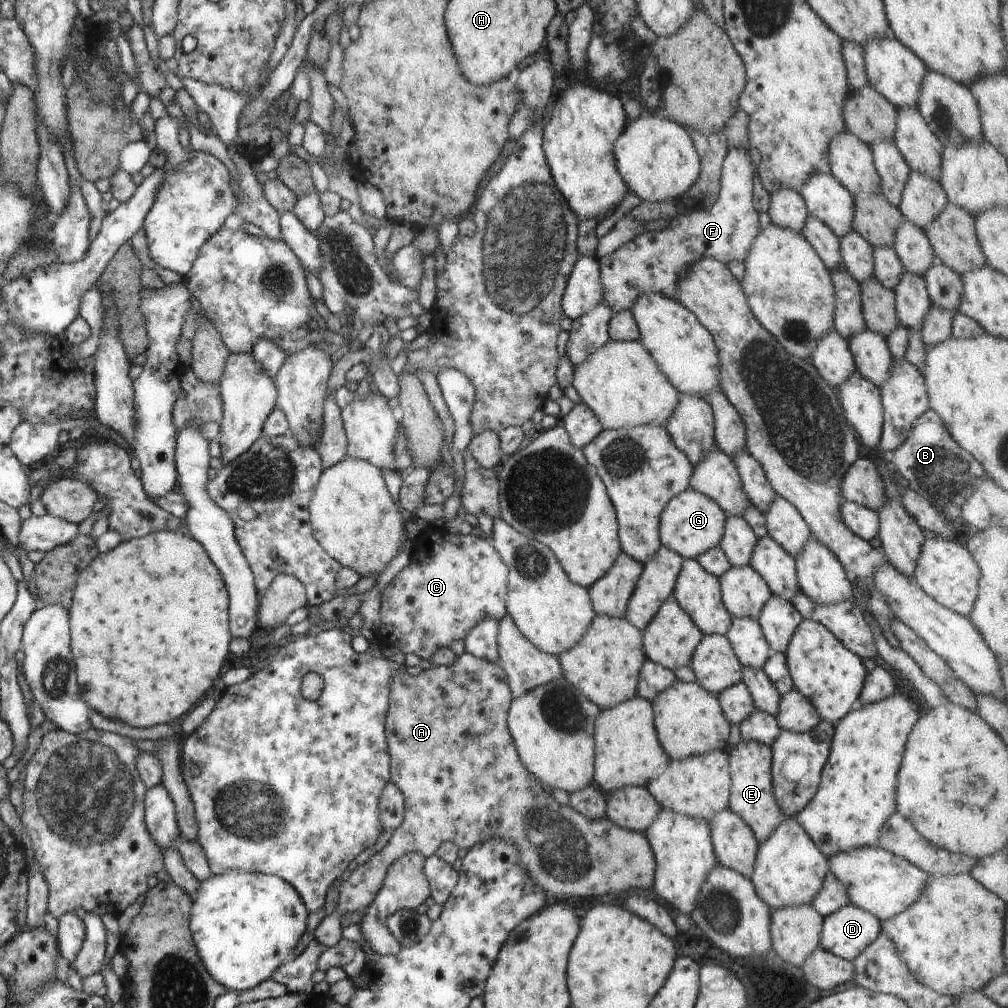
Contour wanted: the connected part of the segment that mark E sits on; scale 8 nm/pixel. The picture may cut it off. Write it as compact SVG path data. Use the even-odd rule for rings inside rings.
M744 741L725 751L729 757L731 796L729 808L752 828L758 842L766 841L786 817L777 806L772 793L771 746L759 741Z

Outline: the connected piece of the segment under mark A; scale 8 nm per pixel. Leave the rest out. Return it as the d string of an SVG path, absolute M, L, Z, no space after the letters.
M465 651L462 656L457 656L456 661L451 666L446 667L445 665L434 664L431 668L423 670L417 676L411 676L408 673L404 674L399 667L395 665L391 679L389 695L390 705L386 716L385 734L390 758L390 782L393 783L404 796L404 819L400 826L394 830L392 836L390 836L388 844L386 844L380 852L374 854L370 861L360 864L354 872L346 874L344 881L342 881L339 887L339 904L330 915L324 918L314 931L315 939L320 942L320 944L324 945L326 948L331 948L338 944L343 937L341 916L352 912L364 912L364 910L366 911L368 909L368 906L374 902L379 889L382 888L388 868L395 861L398 861L402 856L414 852L423 855L425 858L433 856L441 844L446 841L452 842L452 844L458 846L458 849L464 848L464 850L467 851L470 851L474 846L481 844L483 841L488 841L489 839L499 839L505 841L507 844L512 844L514 848L517 849L521 868L545 893L548 904L551 902L562 902L568 898L590 898L590 896L597 897L604 896L605 894L618 895L621 892L630 890L630 888L653 889L657 860L644 833L622 829L619 825L610 821L608 816L604 816L602 819L590 819L574 811L569 804L558 804L551 792L546 789L545 785L540 780L536 779L529 770L525 768L525 765L522 764L514 740L507 728L507 713L509 712L513 697L506 676L500 664L496 665L492 661L486 660L486 658L473 656L467 651Z

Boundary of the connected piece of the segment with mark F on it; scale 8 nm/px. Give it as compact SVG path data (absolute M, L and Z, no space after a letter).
M730 147L722 166L718 199L708 211L687 211L683 215L668 220L670 226L667 229L660 232L644 232L620 246L614 253L598 260L603 301L610 306L613 313L630 311L634 300L641 295L659 293L675 299L681 276L686 272L686 268L689 268L700 257L713 257L723 264L728 264L732 260L745 262L754 238L762 230L759 213L753 208L753 172L755 170L755 162L745 154L745 151Z

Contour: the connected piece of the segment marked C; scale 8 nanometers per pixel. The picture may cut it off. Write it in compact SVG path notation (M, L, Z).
M428 525L426 530L416 538L414 545L410 564L400 570L383 590L379 611L381 622L376 638L382 647L395 646L405 654L412 653L420 659L430 660L430 656L438 648L449 648L453 640L463 640L470 630L486 617L500 620L507 614L506 600L510 570L502 562L490 540L478 532L463 536Z

